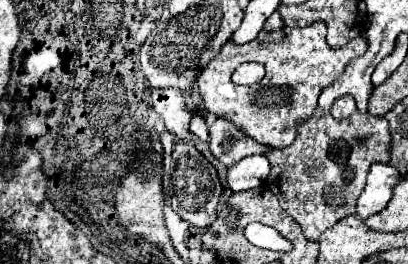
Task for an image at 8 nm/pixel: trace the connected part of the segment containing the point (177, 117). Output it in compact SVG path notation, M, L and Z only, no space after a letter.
M177 87L153 89L151 97L153 97L153 109L161 115L165 129L183 141L193 139L193 135L189 133L191 113L185 109L183 91Z

